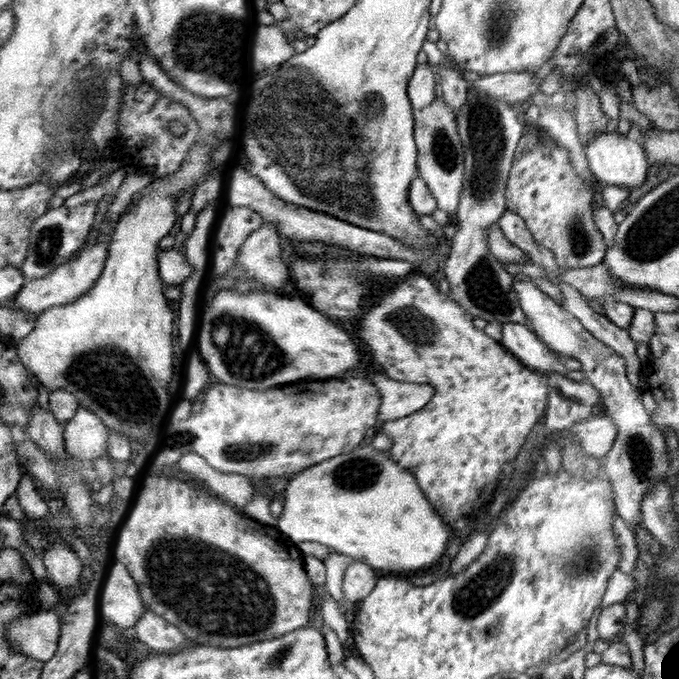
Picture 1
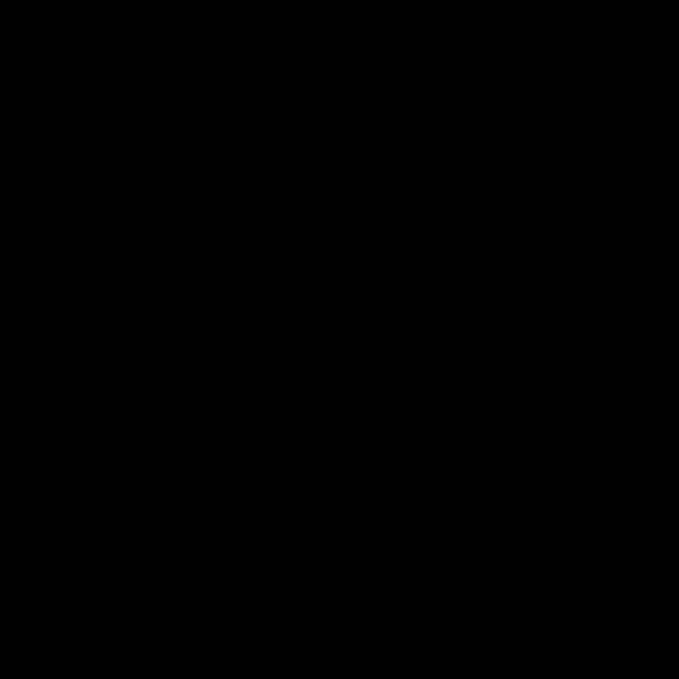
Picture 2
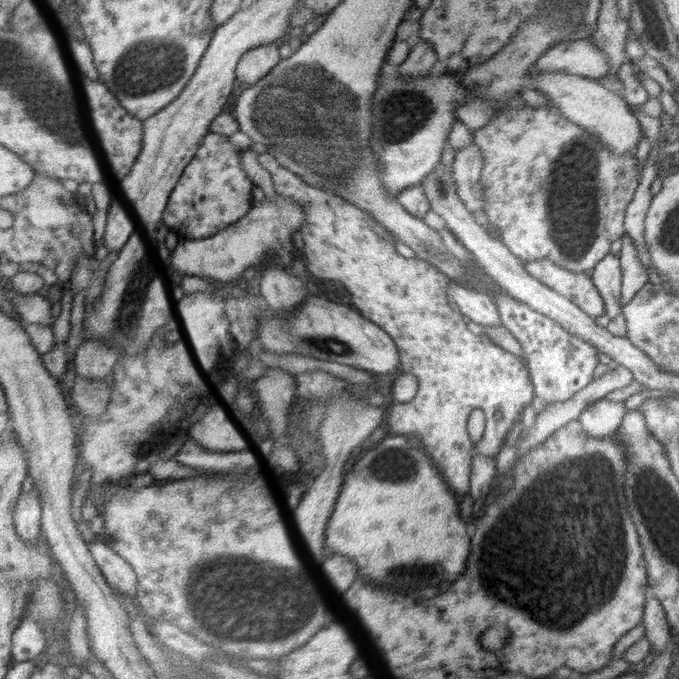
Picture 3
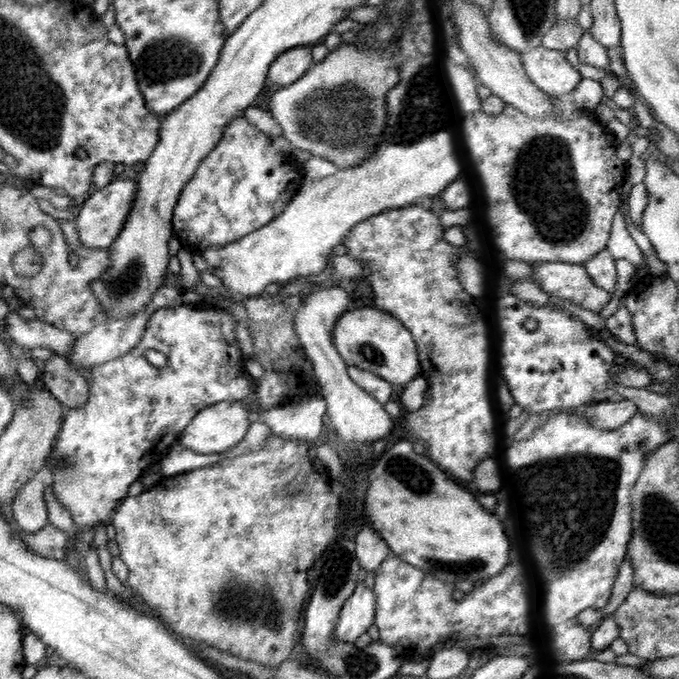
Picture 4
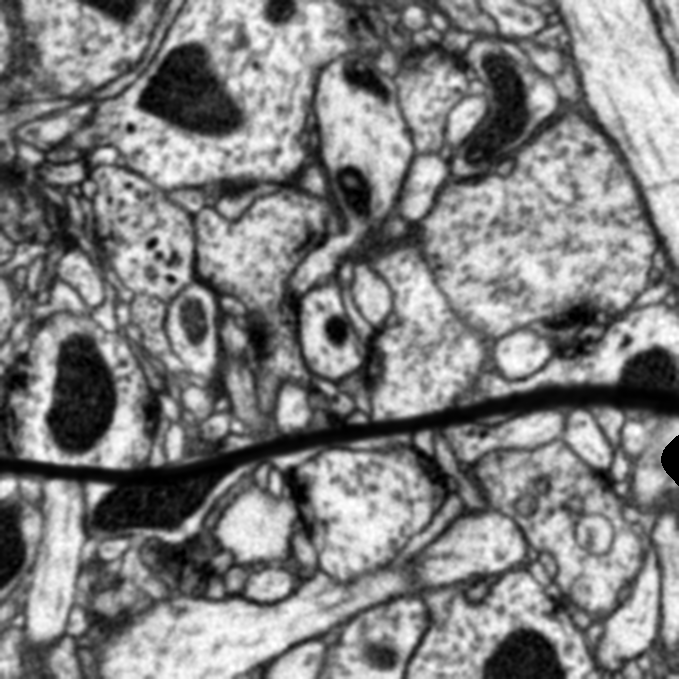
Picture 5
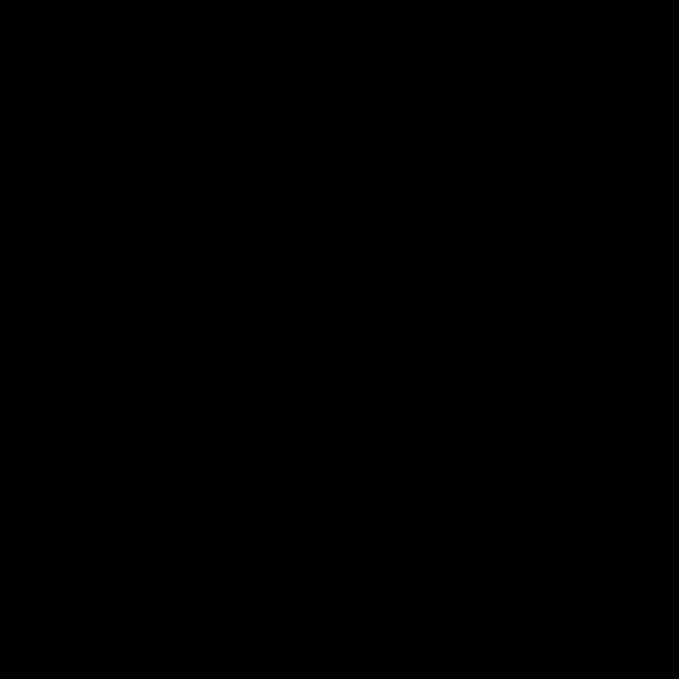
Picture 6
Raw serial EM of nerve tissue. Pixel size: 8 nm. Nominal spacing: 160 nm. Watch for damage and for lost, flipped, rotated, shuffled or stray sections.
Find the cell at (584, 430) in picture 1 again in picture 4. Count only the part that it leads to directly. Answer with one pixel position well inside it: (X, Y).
(609, 417)

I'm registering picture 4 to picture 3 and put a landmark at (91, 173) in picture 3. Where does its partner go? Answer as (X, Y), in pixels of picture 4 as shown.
(67, 177)

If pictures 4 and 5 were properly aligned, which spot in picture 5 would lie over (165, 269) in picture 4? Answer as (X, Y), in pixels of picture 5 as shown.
(462, 464)

